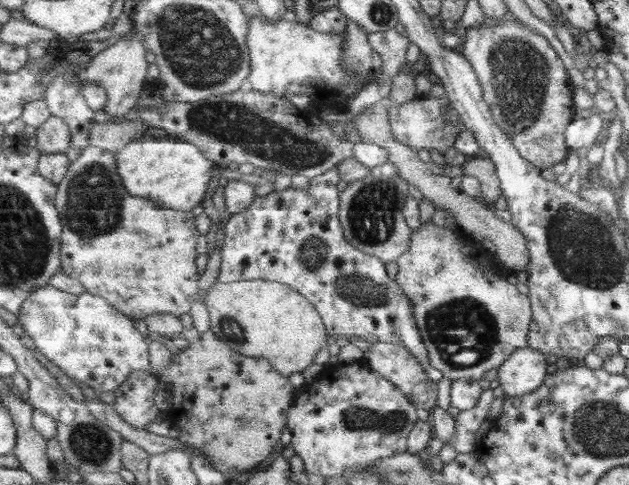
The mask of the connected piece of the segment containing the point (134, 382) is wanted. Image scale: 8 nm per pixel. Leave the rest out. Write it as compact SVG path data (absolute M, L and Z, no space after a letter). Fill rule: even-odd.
M134 372L120 389L117 389L113 408L124 421L136 429L158 421L161 412L155 404L159 387L157 377L151 373Z

